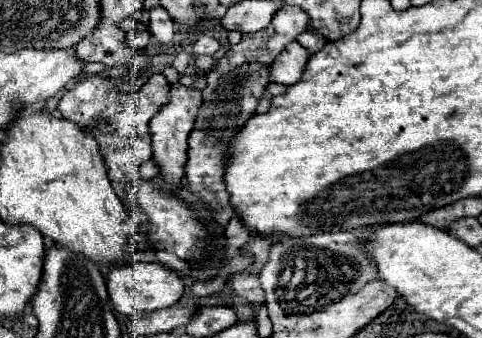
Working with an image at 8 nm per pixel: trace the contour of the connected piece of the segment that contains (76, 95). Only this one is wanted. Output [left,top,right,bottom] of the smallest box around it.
[59,73,169,183]

